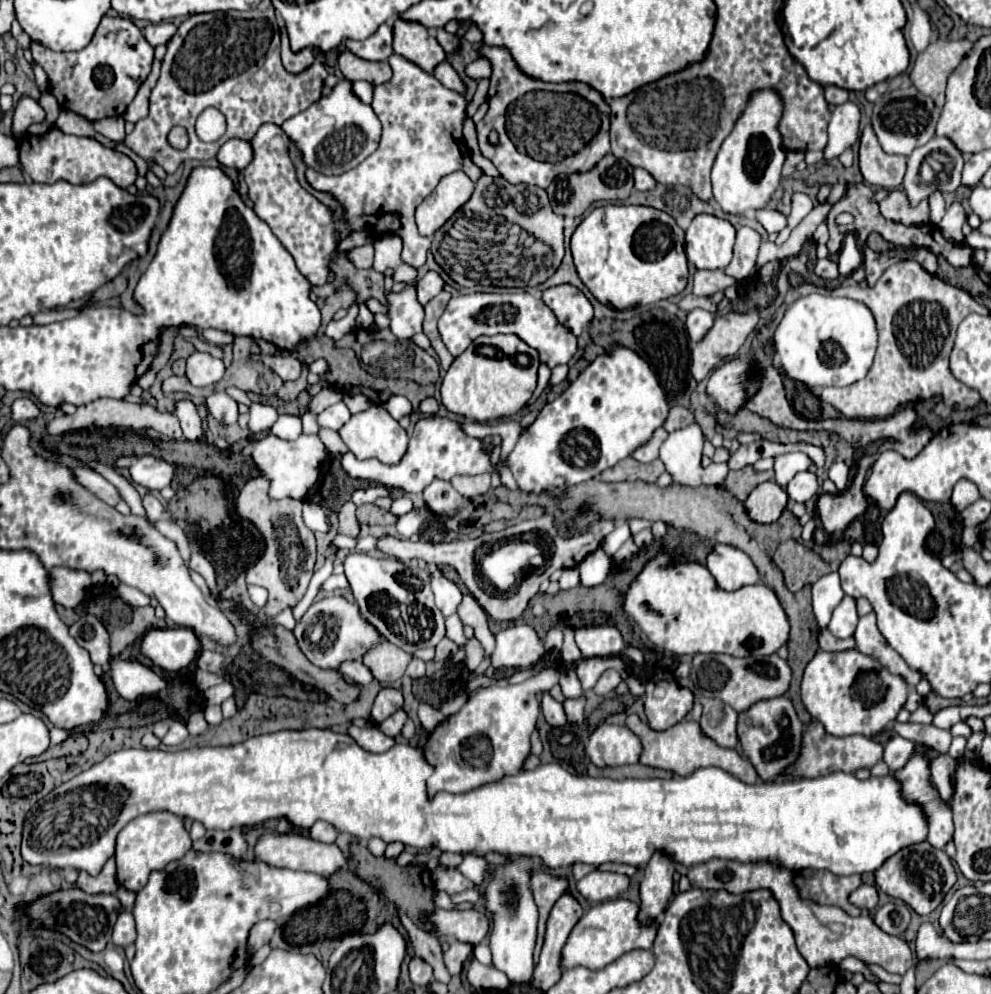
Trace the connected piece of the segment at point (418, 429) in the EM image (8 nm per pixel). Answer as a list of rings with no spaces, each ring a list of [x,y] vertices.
[[[425,417],[415,425],[415,431],[409,439],[407,453],[403,459],[395,465],[385,465],[379,459],[357,459],[351,451],[341,455],[341,465],[343,469],[357,479],[365,481],[377,481],[379,485],[391,489],[399,487],[405,493],[421,493],[435,477],[449,481],[453,475],[477,475],[477,473],[491,473],[491,463],[489,463],[489,453],[483,449],[483,443],[479,439],[467,437],[461,429],[459,423],[445,419],[445,417]]]

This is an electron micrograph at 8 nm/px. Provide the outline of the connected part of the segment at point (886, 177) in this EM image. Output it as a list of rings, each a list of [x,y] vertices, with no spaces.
[[[865,125],[859,145],[859,167],[865,181],[879,189],[901,187],[907,159],[903,155],[889,155],[881,149],[871,125]]]

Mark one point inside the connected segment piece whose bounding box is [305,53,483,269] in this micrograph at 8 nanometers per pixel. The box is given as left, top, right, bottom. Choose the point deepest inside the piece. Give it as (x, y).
(422, 141)

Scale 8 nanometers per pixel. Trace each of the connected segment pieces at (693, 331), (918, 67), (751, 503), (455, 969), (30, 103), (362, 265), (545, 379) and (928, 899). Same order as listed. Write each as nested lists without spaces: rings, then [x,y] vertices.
[[[693,309],[687,315],[687,321],[685,321],[685,329],[687,329],[689,339],[693,343],[699,343],[707,335],[707,331],[713,327],[713,319],[715,319],[713,313],[707,313],[707,311],[701,311],[701,309]]]
[[[937,39],[929,43],[929,47],[917,55],[913,71],[911,71],[911,85],[931,97],[937,107],[945,103],[945,81],[949,73],[961,63],[961,57],[971,49],[971,41],[967,39]]]
[[[765,481],[751,491],[745,501],[745,509],[753,521],[773,523],[787,507],[787,499],[789,497],[783,487],[779,487],[775,481]]]
[[[451,941],[449,949],[445,951],[445,965],[449,969],[451,975],[459,975],[463,969],[465,959],[471,955],[471,945],[469,943],[461,943],[461,941]]]
[[[23,97],[19,101],[19,105],[15,107],[15,115],[13,115],[13,133],[19,135],[23,131],[27,131],[27,127],[31,123],[41,123],[45,121],[45,111],[41,109],[41,105],[29,97]]]
[[[367,243],[367,245],[361,245],[361,247],[353,247],[345,253],[345,257],[355,263],[355,267],[359,269],[367,269],[373,265],[373,245]]]
[[[543,363],[539,367],[539,385],[537,385],[531,399],[528,401],[528,405],[533,404],[536,399],[547,389],[547,383],[549,383],[549,377],[551,377],[551,369],[547,367],[547,363]]]
[[[927,841],[897,851],[875,871],[875,885],[889,897],[901,899],[911,905],[919,915],[929,915],[943,901],[945,893],[955,885],[955,881],[955,867],[947,853],[933,849]]]

